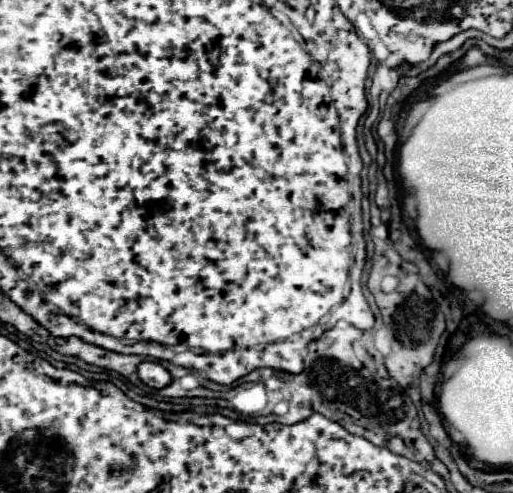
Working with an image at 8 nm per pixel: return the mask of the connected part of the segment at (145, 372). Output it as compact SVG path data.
M143 361L139 367L137 367L137 373L139 373L139 379L153 387L153 389L161 389L161 387L167 387L171 383L171 375L167 369L163 369L159 363L155 361Z

